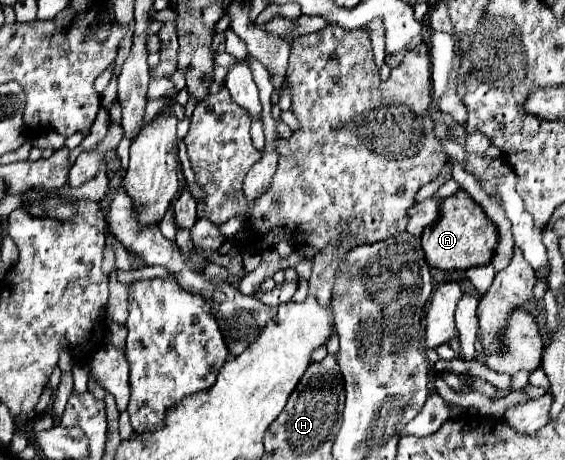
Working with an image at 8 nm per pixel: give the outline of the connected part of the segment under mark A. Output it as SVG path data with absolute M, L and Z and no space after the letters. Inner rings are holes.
M464 190L448 196L440 204L440 216L422 234L422 248L426 260L434 268L442 270L468 270L474 266L490 264L494 248L498 244L498 230L494 222L484 214L482 206Z

